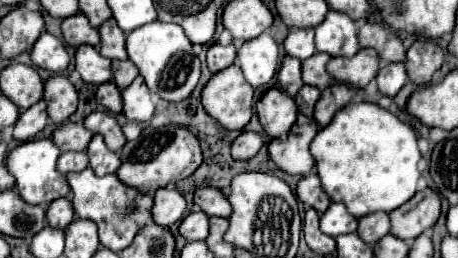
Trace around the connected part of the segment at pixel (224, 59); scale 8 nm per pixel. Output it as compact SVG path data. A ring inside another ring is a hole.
M219 42L213 44L209 50L207 50L207 66L209 70L215 74L227 66L231 66L237 58L237 48L233 44L229 46L221 46Z

